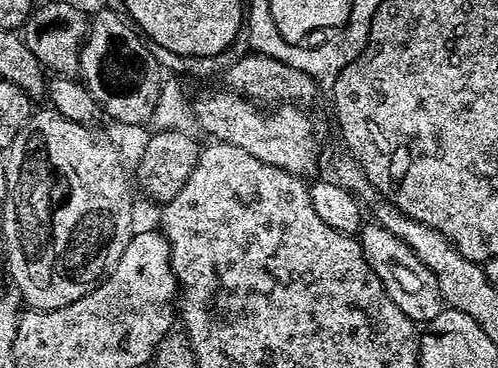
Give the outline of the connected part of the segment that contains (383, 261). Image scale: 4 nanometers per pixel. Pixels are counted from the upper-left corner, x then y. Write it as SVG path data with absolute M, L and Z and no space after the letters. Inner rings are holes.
M367 222L361 229L358 242L363 247L363 256L369 262L373 274L377 274L381 286L387 291L387 296L393 298L401 314L416 322L426 322L443 312L443 295L437 286L433 270L429 270L429 266L425 266L425 262L421 262L421 258L417 258L417 254L413 254L413 250L409 250L405 242L401 242L401 238L389 234L387 228L382 228L377 223Z

